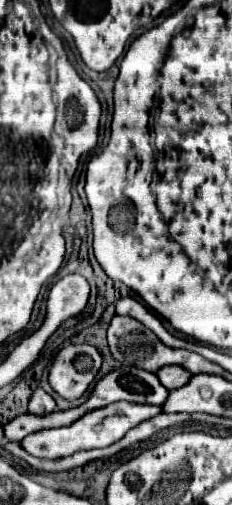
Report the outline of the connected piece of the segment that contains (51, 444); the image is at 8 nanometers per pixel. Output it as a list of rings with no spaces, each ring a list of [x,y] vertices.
[[[113,402],[111,406],[105,406],[105,408],[91,410],[91,412],[83,414],[79,420],[75,420],[69,426],[47,428],[47,430],[39,430],[35,434],[29,434],[27,438],[21,440],[21,446],[31,456],[39,456],[39,458],[59,458],[59,456],[73,454],[75,450],[103,448],[103,446],[109,446],[109,444],[117,442],[119,438],[123,438],[123,434],[131,426],[147,420],[147,418],[153,418],[159,412],[161,412],[161,406],[147,406],[147,404],[133,404],[133,402]]]

